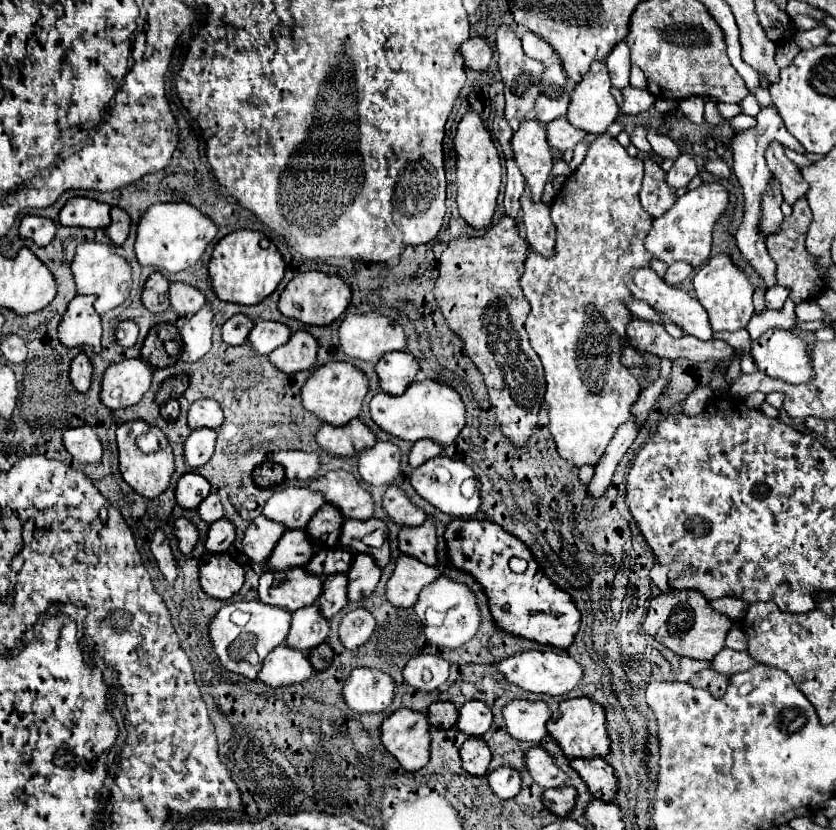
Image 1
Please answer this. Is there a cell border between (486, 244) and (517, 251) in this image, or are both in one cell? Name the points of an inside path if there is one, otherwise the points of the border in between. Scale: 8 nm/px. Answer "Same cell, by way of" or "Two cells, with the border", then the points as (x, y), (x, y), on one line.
Same cell, by way of (516, 254)

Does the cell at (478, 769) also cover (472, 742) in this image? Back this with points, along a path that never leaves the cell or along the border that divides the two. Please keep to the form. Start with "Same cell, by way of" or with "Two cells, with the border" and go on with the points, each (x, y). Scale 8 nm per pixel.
Same cell, by way of (483, 755)

